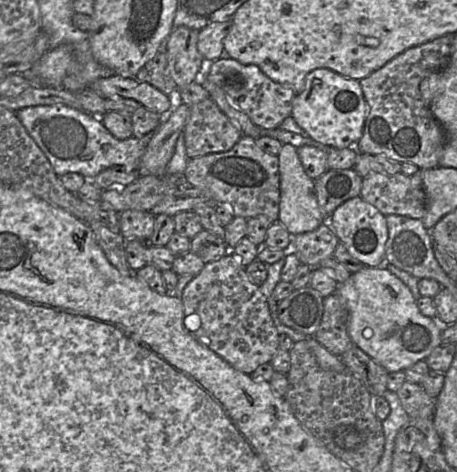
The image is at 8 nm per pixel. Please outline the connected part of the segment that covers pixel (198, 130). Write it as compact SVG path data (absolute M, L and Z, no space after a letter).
M209 97L191 107L184 128L189 159L230 150L242 137L240 129Z

